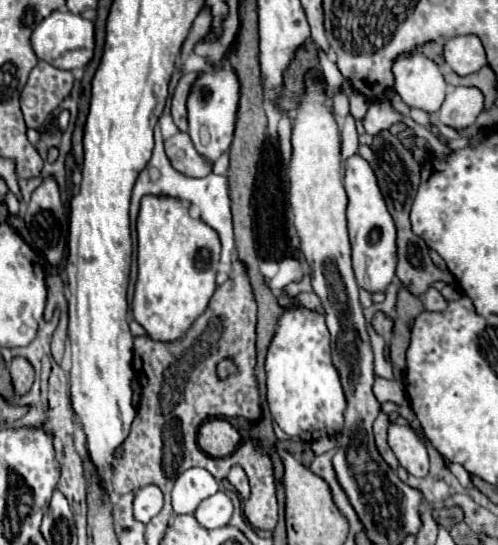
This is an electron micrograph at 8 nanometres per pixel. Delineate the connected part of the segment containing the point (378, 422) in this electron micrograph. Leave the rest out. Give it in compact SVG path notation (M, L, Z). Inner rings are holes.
M381 411L379 413L379 417L375 419L375 423L373 423L373 433L375 433L375 443L377 443L377 449L379 449L379 453L383 455L383 459L393 467L393 469L397 469L397 457L393 455L393 451L391 451L391 447L387 445L387 429L389 429L389 417Z

